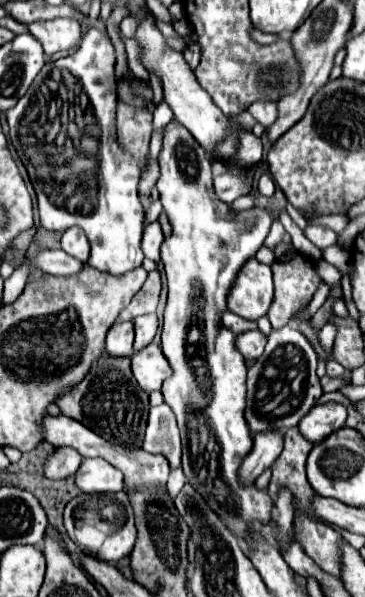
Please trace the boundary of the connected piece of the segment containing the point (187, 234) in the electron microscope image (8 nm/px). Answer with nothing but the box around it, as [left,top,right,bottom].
[156,120,274,552]

